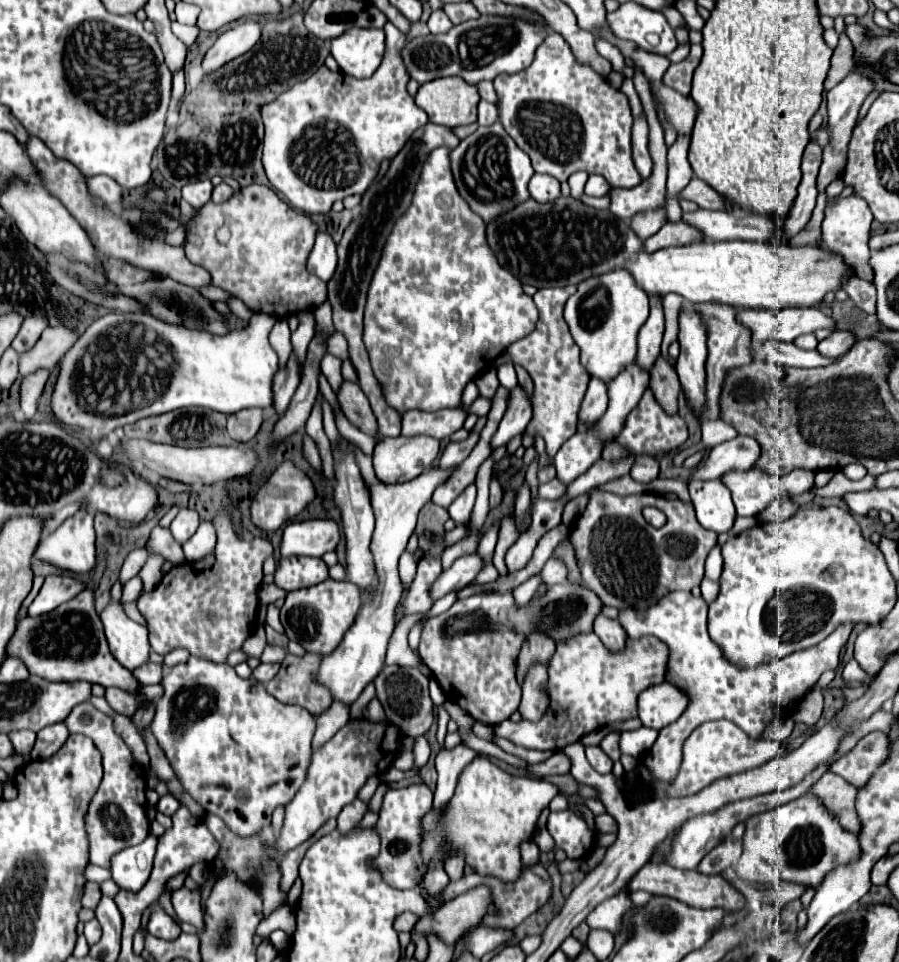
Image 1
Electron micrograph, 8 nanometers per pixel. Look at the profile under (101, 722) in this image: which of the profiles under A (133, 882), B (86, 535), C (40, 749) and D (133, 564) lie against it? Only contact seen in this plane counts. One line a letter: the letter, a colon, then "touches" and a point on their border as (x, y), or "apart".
A: touches (125, 848)
B: apart
C: touches (66, 727)
D: apart

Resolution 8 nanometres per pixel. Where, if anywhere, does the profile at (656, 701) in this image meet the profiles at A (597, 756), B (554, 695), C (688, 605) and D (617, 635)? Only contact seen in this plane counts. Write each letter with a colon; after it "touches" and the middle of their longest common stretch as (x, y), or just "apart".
A: apart
B: touches (642, 691)
C: touches (686, 707)
D: apart

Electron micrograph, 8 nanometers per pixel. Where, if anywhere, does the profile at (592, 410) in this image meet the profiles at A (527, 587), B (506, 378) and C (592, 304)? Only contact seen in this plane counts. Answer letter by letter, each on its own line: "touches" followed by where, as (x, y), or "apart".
A: apart
B: apart
C: touches (601, 379)

